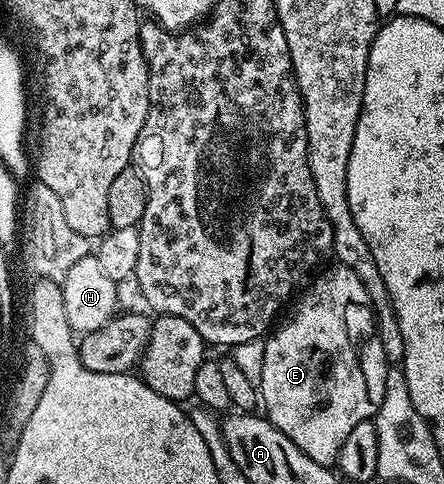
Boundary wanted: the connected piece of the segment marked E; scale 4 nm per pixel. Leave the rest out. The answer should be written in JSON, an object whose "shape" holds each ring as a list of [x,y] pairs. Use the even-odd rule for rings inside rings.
{"shape":[[[337,263],[335,267],[322,273],[309,286],[308,293],[296,304],[296,313],[263,341],[262,378],[258,382],[258,396],[269,422],[282,430],[294,446],[314,458],[314,462],[326,465],[339,457],[346,434],[350,434],[358,422],[375,417],[382,406],[390,367],[376,333],[376,315],[372,312],[372,299],[366,294],[366,286],[362,286],[358,274],[345,264]]]}

